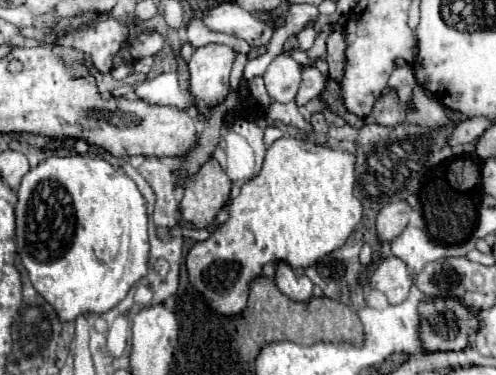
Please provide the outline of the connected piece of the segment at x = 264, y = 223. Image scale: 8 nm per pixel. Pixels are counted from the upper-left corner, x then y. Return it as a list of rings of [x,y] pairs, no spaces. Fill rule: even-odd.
[[[280,137],[268,147],[262,171],[242,185],[240,195],[230,203],[230,219],[218,227],[206,241],[196,243],[188,257],[186,267],[192,285],[224,315],[238,315],[246,309],[248,283],[262,273],[262,265],[284,259],[290,267],[310,267],[318,259],[336,251],[346,243],[356,225],[362,221],[362,203],[354,197],[356,185],[356,155],[336,151],[328,145],[316,145],[298,137]]]

